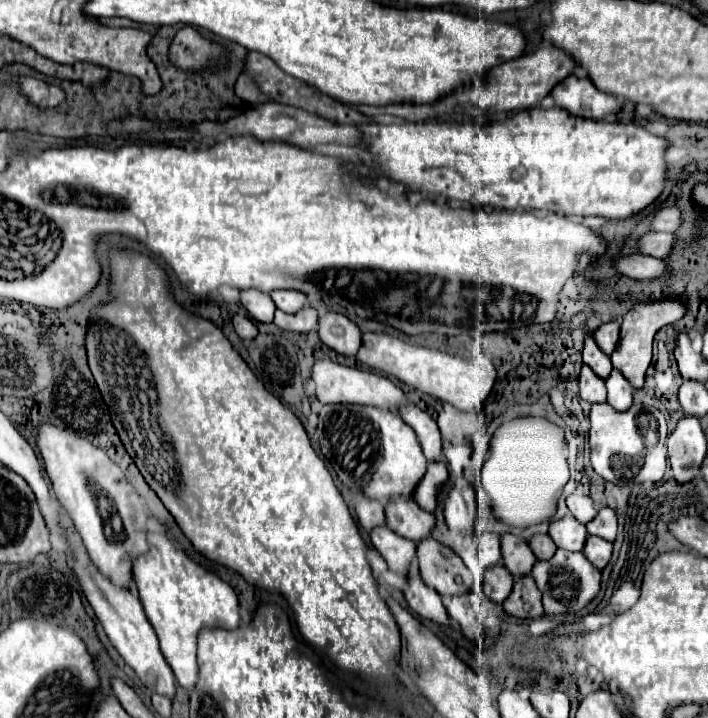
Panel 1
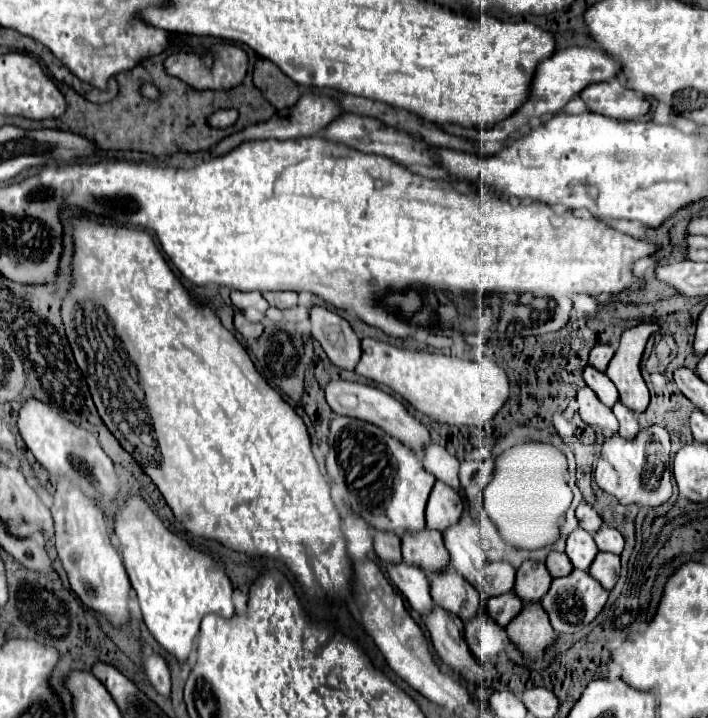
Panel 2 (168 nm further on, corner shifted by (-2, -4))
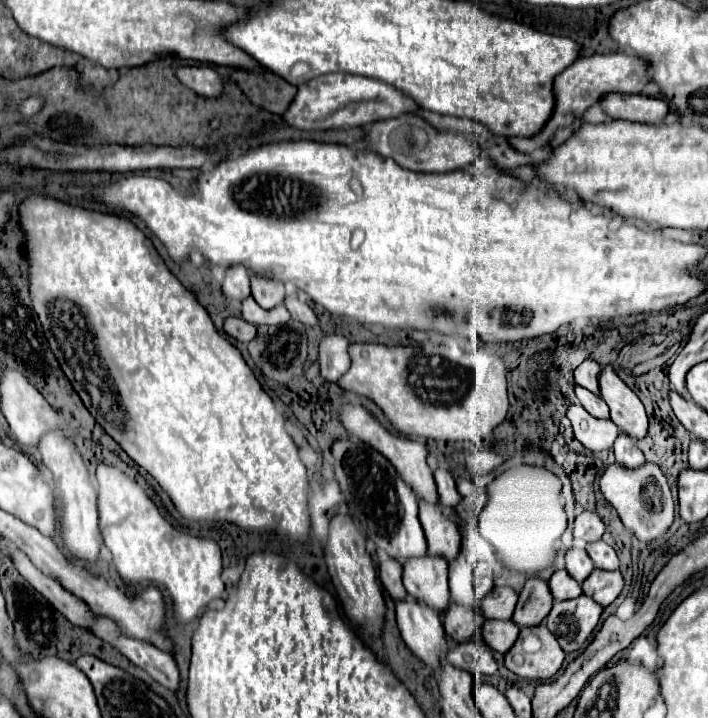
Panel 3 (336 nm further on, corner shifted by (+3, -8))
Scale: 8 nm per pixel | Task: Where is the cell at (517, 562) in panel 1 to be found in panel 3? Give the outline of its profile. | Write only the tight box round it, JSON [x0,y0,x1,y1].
[512,578,554,628]

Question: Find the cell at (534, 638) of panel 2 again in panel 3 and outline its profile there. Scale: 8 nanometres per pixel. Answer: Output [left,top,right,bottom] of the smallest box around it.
[506,626,564,680]

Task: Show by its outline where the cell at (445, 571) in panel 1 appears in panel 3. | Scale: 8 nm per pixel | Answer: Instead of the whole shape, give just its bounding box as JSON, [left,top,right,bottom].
[444,604,476,642]

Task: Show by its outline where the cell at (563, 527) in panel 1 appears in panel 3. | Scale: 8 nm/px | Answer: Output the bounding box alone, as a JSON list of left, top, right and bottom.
[566,548,594,584]

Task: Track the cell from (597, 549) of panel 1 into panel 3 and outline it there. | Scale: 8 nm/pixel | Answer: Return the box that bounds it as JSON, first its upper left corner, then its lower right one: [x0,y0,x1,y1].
[582,570,624,608]

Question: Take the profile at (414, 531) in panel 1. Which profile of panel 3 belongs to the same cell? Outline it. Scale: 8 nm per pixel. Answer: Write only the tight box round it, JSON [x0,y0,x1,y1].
[404,556,450,612]

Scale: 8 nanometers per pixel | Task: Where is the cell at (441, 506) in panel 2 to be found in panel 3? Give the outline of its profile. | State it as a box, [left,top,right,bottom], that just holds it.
[420,502,460,560]

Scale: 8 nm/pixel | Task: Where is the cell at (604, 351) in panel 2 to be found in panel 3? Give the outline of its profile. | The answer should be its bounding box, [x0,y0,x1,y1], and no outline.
[574,360,600,396]

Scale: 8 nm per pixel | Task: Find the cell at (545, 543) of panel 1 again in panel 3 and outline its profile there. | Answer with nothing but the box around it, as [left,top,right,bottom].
[548,570,582,600]

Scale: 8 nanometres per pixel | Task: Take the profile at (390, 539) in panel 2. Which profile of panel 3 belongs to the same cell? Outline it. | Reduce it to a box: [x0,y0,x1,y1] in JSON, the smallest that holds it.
[380,558,406,602]

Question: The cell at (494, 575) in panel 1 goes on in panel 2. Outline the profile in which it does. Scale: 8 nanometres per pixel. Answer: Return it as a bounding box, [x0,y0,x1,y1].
[487,592,523,626]

